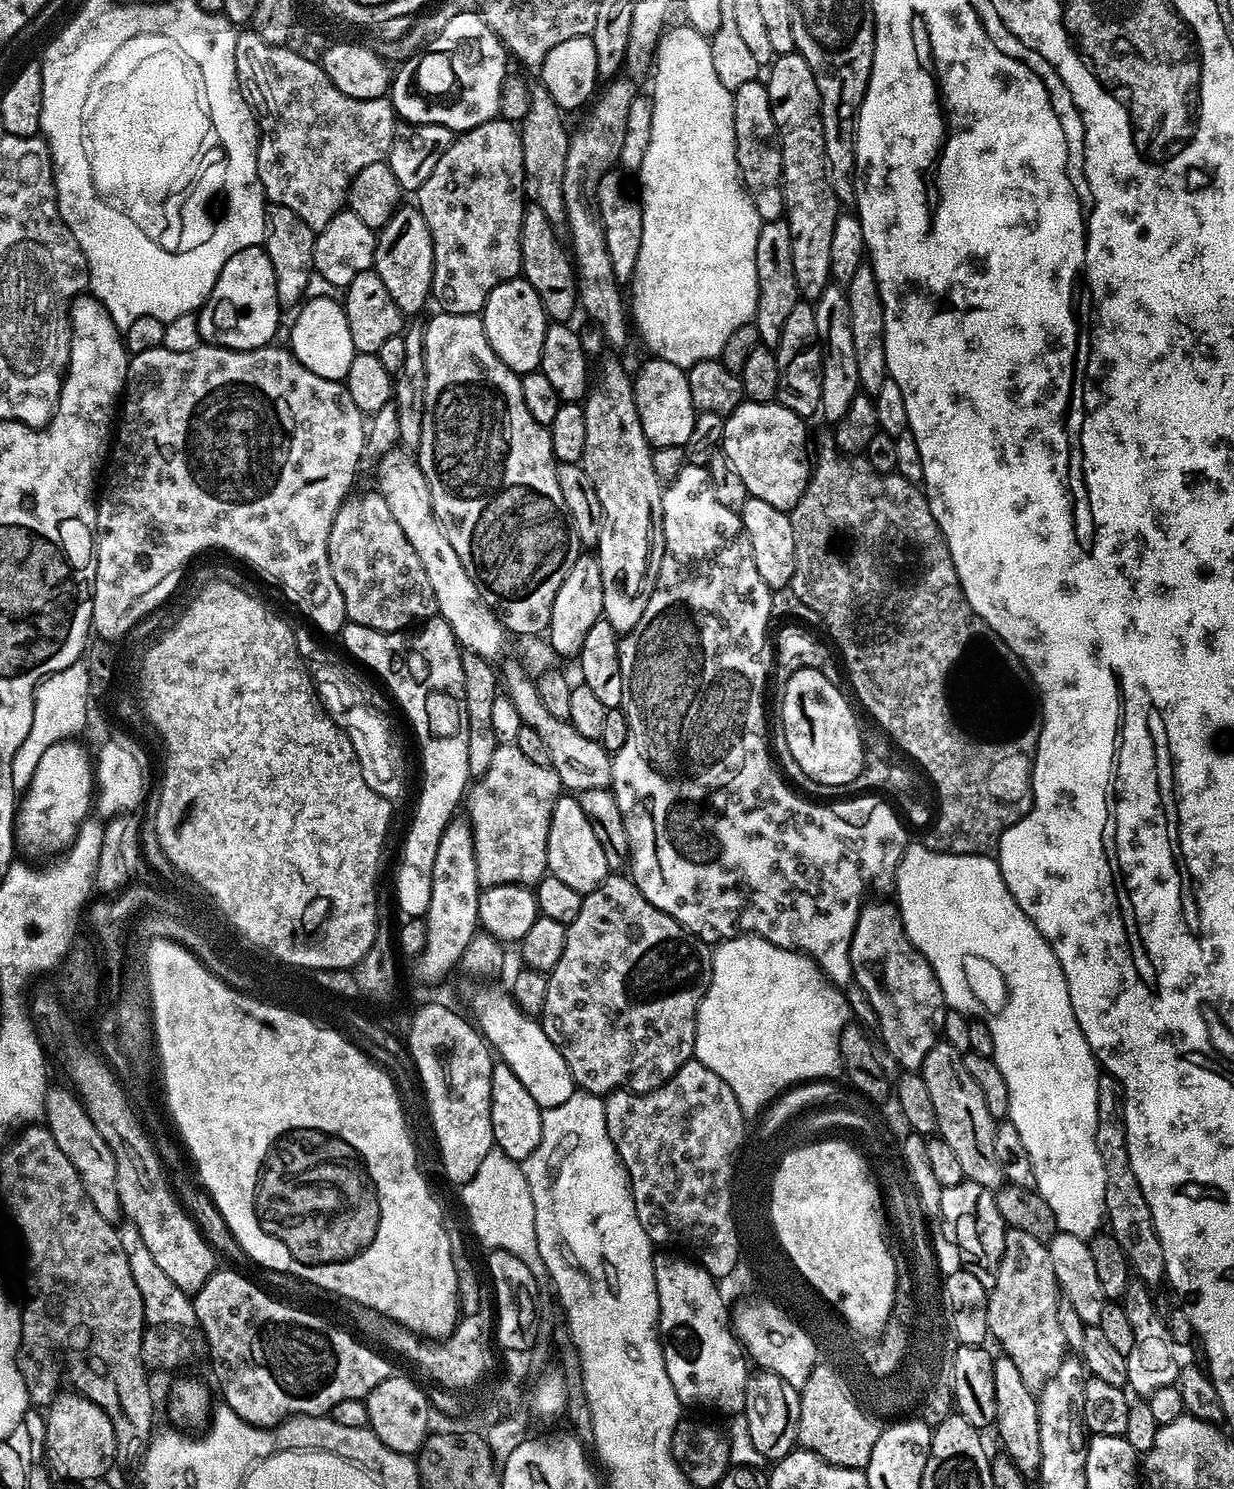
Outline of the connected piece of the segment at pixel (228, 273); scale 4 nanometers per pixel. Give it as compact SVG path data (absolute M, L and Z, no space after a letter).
M255 244L246 250L238 250L238 254L222 266L222 274L218 274L214 290L210 290L196 321L203 343L215 344L217 348L237 348L241 352L271 345L280 328L280 315L282 309L278 302L274 266L267 247Z

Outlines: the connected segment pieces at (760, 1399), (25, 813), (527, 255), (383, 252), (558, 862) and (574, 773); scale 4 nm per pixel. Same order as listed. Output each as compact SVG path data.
M753 1371L746 1386L743 1413L750 1428L754 1447L767 1462L781 1460L797 1447L800 1393L797 1388L790 1386L790 1382L786 1382L786 1378L778 1378L778 1374L773 1372Z
M71 738L50 746L50 750L46 750L46 754L38 758L38 770L34 770L34 778L30 778L30 786L23 789L19 797L16 809L16 843L21 853L24 851L30 855L27 857L48 856L44 858L52 858L63 853L78 834L81 824L89 819L93 811L94 760L90 752L87 752L82 745L75 744L76 742Z
M529 203L524 209L520 235L522 276L530 282L530 286L534 286L534 290L538 290L538 298L549 321L568 322L578 312L577 273L565 241L560 241L556 234L558 228L546 218L542 207Z
M399 207L389 221L386 222L384 228L379 229L376 238L376 253L372 259L372 268L378 274L378 278L382 278L386 290L390 293L390 298L394 298L394 304L408 318L412 318L415 312L422 311L427 304L430 304L432 275L434 274L434 242L432 241L432 231L424 215L420 213L419 207L411 207Z
M561 794L554 802L554 814L550 818L550 834L546 842L548 872L566 882L566 886L581 894L593 892L610 875L606 862L606 850L598 843L598 837L590 826L590 818L582 811L579 799L572 794Z
M519 659L507 660L503 661L504 672L502 668L503 695L508 696L510 702L514 702L518 718L522 718L522 722L530 726L530 730L535 730L538 738L542 738L543 744L546 745L546 750L550 750L550 766L558 774L561 785L576 794L608 788L612 783L612 756L609 752L600 745L599 740L591 740L578 734L578 730L574 730L574 726L567 720L554 718L554 714L546 710L542 698L538 698L536 681L527 667Z

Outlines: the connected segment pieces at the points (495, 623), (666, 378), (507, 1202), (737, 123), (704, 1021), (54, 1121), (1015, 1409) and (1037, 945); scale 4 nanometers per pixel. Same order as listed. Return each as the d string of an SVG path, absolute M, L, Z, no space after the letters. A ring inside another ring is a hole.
M391 450L379 457L378 464L379 494L386 498L390 514L394 514L398 526L402 526L406 542L414 546L414 554L418 554L422 570L426 570L426 578L430 578L430 590L434 590L439 619L448 623L461 649L491 661L495 661L496 656L503 657L504 647L507 646L508 640L510 641L509 633L500 617L484 601L482 594L478 594L478 586L474 586L470 574L466 574L462 558L458 558L454 546L450 546L450 538L446 538L444 528L434 514L430 486L426 482L426 474L420 469L417 457L404 450Z
M648 358L648 361L641 366L640 373L635 373L632 381L632 393L638 410L638 418L642 422L642 434L646 434L648 443L652 445L653 449L662 446L683 448L690 438L690 433L694 431L694 422L698 415L694 402L690 398L690 382L688 381L687 371L674 366L674 362Z
M499 1150L490 1151L486 1158L482 1158L482 1166L478 1166L474 1178L466 1181L459 1192L460 1204L468 1215L466 1224L471 1235L476 1235L486 1247L497 1248L497 1253L518 1258L518 1262L534 1274L537 1285L547 1285L546 1262L542 1262L542 1254L538 1254L532 1187L526 1182L521 1161L511 1160Z
M753 78L750 82L734 89L732 101L734 102L734 134L736 135L737 146L736 161L740 167L741 181L756 203L761 221L781 219L786 212L782 187L784 167L782 166L780 149L774 143L777 139L776 123L774 122L774 114L770 110L770 94L768 93L767 83L763 79Z
M741 934L729 940L719 941L711 949L712 977L696 1015L695 1059L700 1060L702 1066L710 1066L710 1070L714 1070L714 1074L718 1074L718 1078L722 1078L722 1082L726 1082L726 1086L730 1086L730 1090L734 1090L734 1098L738 1098L738 1106L745 1118L759 1117L775 1098L780 1097L787 1090L795 1088L796 1085L805 1081L831 1081L833 1078L839 1077L842 1072L840 1035L844 1027L853 1019L852 1010L847 1004L843 991L834 986L831 980L828 980L824 983L824 1028L804 1028L804 1004L800 1004L800 988L796 988L796 980L792 980L792 992L788 992L788 984L784 984L784 980L788 980L788 976L772 976L773 946L774 942L751 934Z
M52 1086L47 1089L44 1097L43 1119L48 1129L52 1131L54 1142L58 1142L58 1150L62 1150L62 1154L70 1158L74 1170L78 1170L82 1186L90 1202L94 1202L94 1210L98 1210L102 1218L113 1222L119 1221L122 1209L118 1198L118 1178L116 1177L114 1154L102 1138L102 1134L98 1134L94 1122L90 1122L83 1104L74 1095L73 1089L68 1086L63 1087Z
M1000 1354L994 1359L994 1398L996 1399L996 1422L994 1432L1000 1435L1003 1455L1011 1460L1019 1472L1035 1473L1040 1466L1040 1439L1038 1438L1038 1422L1040 1421L1040 1405L1033 1389L1022 1382L1022 1373L1009 1356Z
M909 843L905 848L900 863L895 865L896 897L894 903L900 910L900 917L906 930L906 938L920 951L922 958L930 962L934 974L938 978L938 986L944 995L945 1005L952 1010L969 1010L968 1008L981 1008L982 1019L990 1034L993 1035L994 1052L992 1059L996 1061L998 1070L1002 1070L1002 1078L1006 1078L1006 1090L1010 1090L1010 1106L1007 1119L1018 1130L1022 1142L1026 1146L1026 1154L1030 1154L1030 1162L1034 1166L1035 1189L1042 1198L1046 1198L1046 1206L1054 1210L1054 1222L1059 1231L1074 1234L1078 1238L1090 1241L1101 1231L1100 1223L1105 1223L1106 1217L1106 1166L1102 1166L1102 1154L1098 1154L1096 1141L1096 1123L1098 1122L1098 1082L1102 1075L1096 1063L1082 1030L1078 1026L1078 1018L1074 1018L1074 1006L1070 1006L1068 983L1064 977L1062 966L1054 954L1046 938L1032 925L1030 918L1014 902L1014 894L1006 886L1000 873L999 863L991 855L967 856L953 852L935 852L927 843Z

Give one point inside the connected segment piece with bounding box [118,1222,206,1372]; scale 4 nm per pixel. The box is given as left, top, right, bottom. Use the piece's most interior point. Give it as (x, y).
(172, 1336)

